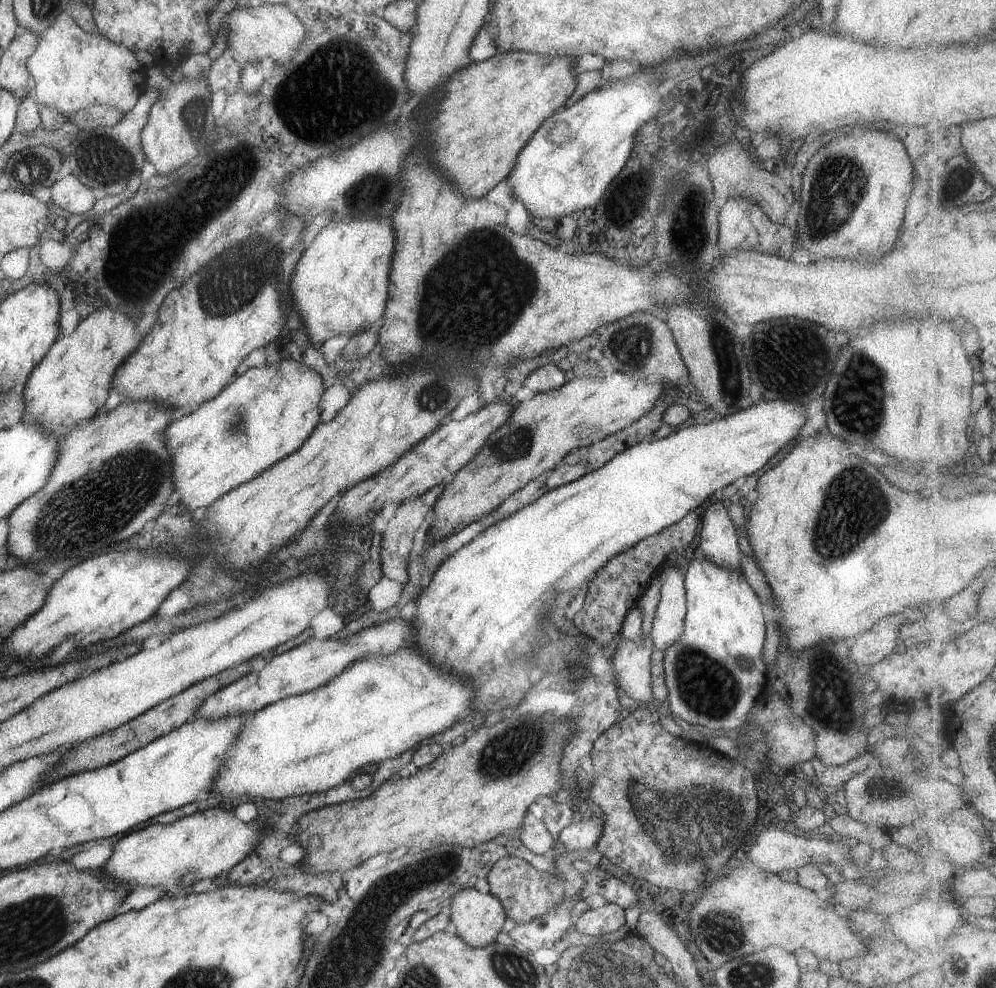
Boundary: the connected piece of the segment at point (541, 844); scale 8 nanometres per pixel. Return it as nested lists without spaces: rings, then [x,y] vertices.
[[[528,811],[524,814],[518,831],[511,838],[516,839],[520,844],[523,844],[523,847],[526,847],[535,855],[549,853],[549,850],[555,844],[545,824],[534,818]]]

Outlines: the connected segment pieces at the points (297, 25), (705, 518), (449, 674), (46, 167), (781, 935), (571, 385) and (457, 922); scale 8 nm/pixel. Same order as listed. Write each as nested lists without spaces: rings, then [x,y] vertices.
[[[255,3],[237,7],[221,19],[226,26],[226,48],[242,65],[258,66],[263,56],[270,56],[273,64],[282,65],[293,58],[296,46],[306,37],[305,27],[295,16],[293,8],[275,3]]]
[[[718,500],[702,510],[699,520],[701,529],[693,547],[710,563],[741,573],[736,527],[729,519],[725,505],[725,502]]]
[[[398,650],[389,656],[365,656],[345,666],[345,670],[323,684],[323,688],[278,699],[257,710],[253,718],[243,724],[237,744],[229,750],[229,756],[225,756],[225,764],[219,768],[217,778],[213,778],[209,796],[211,792],[225,798],[245,794],[251,798],[277,801],[334,788],[356,772],[394,758],[462,720],[472,710],[473,690],[469,676],[461,676],[459,672],[453,672],[453,668],[445,668],[441,662],[435,664],[416,651]]]
[[[34,146],[14,152],[7,160],[5,173],[10,180],[9,188],[30,194],[38,188],[50,188],[57,180],[57,170],[63,161],[62,152],[51,147]]]
[[[746,868],[724,869],[707,882],[703,895],[689,911],[689,932],[693,942],[713,968],[725,964],[731,958],[761,950],[769,944],[777,944],[790,953],[798,948],[807,948],[819,961],[825,959],[836,963],[845,958],[853,958],[857,955],[857,950],[863,952],[863,948],[857,946],[857,936],[860,935],[849,928],[848,918],[837,915],[832,902],[823,894],[801,888],[796,882],[784,881],[773,873]]]
[[[615,371],[603,378],[575,377],[559,388],[535,393],[530,400],[516,401],[505,423],[485,440],[480,451],[465,464],[465,467],[453,475],[453,480],[439,494],[437,502],[432,505],[435,521],[428,530],[429,536],[439,540],[439,538],[451,536],[457,524],[471,524],[479,521],[507,496],[514,494],[544,471],[550,471],[559,465],[561,458],[567,452],[575,448],[592,446],[632,424],[634,420],[649,412],[652,404],[661,394],[665,394],[663,382],[652,379],[637,381]]]
[[[473,886],[457,892],[447,910],[455,934],[465,945],[475,948],[495,941],[506,919],[499,900],[490,893],[481,894]]]

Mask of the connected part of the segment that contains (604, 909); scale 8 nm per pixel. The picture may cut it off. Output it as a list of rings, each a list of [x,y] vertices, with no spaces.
[[[605,903],[599,908],[587,909],[573,922],[573,929],[580,935],[601,936],[617,931],[625,922],[623,909],[615,903]]]

